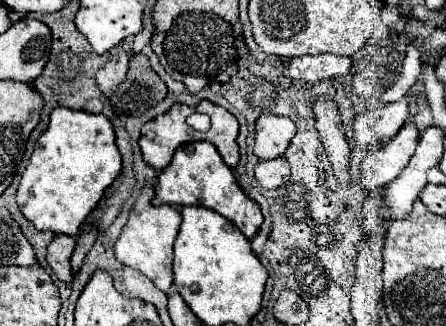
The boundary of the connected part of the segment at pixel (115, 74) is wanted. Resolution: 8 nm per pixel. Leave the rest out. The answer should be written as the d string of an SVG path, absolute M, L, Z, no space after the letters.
M117 46L117 54L113 54L111 62L97 72L97 86L107 100L115 94L119 84L127 78L127 68L129 68L129 56L121 46Z

